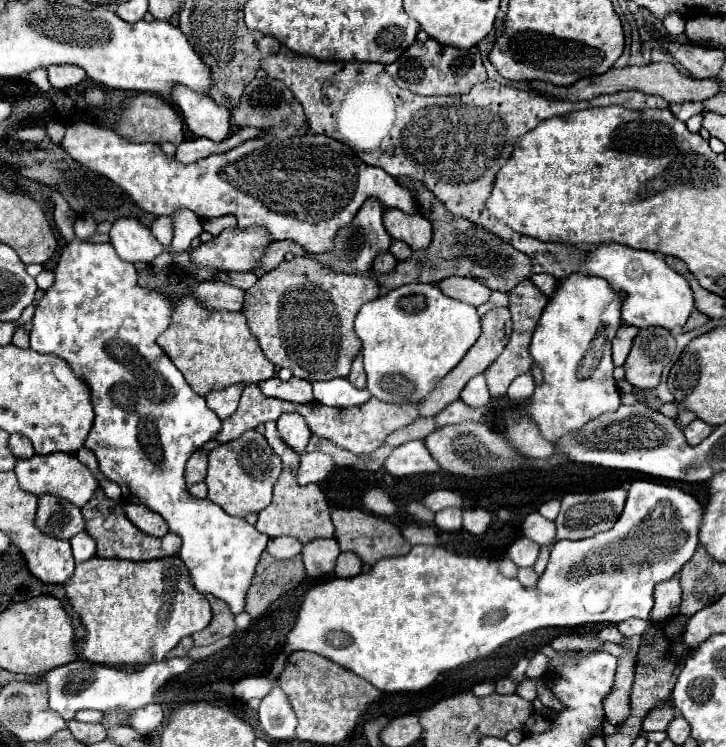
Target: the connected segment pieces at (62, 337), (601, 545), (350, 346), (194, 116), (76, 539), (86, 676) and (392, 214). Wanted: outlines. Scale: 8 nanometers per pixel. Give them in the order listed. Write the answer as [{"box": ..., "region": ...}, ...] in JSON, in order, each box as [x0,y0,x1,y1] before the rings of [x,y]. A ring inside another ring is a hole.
[{"box":[30,215,268,615],"region":[[[90,215],[76,219],[76,237],[62,249],[60,261],[54,269],[56,281],[36,305],[30,347],[38,353],[54,353],[62,357],[72,367],[76,377],[90,387],[96,419],[84,445],[96,455],[100,471],[110,481],[120,485],[124,503],[146,505],[166,519],[170,531],[182,537],[180,559],[188,567],[194,587],[200,593],[212,593],[214,597],[226,601],[230,611],[238,615],[244,611],[246,591],[254,577],[254,567],[260,553],[266,549],[268,537],[256,531],[256,527],[244,519],[230,517],[210,499],[196,499],[188,493],[182,479],[184,465],[198,447],[220,431],[220,419],[208,409],[204,397],[192,391],[182,373],[156,343],[158,335],[162,335],[172,323],[174,305],[170,295],[158,289],[140,287],[136,283],[134,265],[122,261],[110,243],[88,241],[96,233],[96,228],[97,223]]]},{"box":[284,479,702,693],"region":[[[644,479],[634,481],[616,525],[590,539],[556,541],[550,551],[550,563],[534,589],[524,589],[518,579],[504,577],[496,561],[484,557],[460,557],[444,547],[416,545],[404,557],[378,561],[368,573],[360,573],[352,579],[336,577],[308,589],[296,625],[288,633],[284,651],[288,655],[300,649],[318,653],[354,671],[380,691],[406,693],[426,689],[440,673],[484,659],[512,639],[542,627],[574,628],[586,623],[616,625],[630,617],[648,621],[654,585],[670,579],[694,555],[700,523],[702,507],[692,495]]]},{"box":[242,257,380,381],"region":[[[294,257],[292,261],[282,261],[276,269],[258,277],[256,285],[246,291],[242,313],[248,321],[252,335],[260,341],[264,355],[276,367],[288,367],[294,377],[306,381],[328,381],[334,377],[348,377],[352,359],[360,351],[360,339],[354,331],[354,317],[358,309],[376,299],[380,287],[374,279],[354,273],[336,273],[326,269],[314,257]]]},{"box":[172,85,230,141],"region":[[[184,85],[172,87],[172,103],[184,117],[184,123],[196,137],[208,137],[212,141],[222,141],[230,133],[230,111],[212,103],[204,93],[192,91]]]},{"box":[70,531,96,563],"region":[[[82,531],[80,535],[74,535],[70,543],[72,543],[72,553],[74,553],[76,563],[88,561],[96,555],[96,541],[86,531]]]},{"box":[44,655,194,721],"region":[[[184,655],[184,657],[174,657],[166,659],[160,663],[148,663],[136,671],[122,671],[116,667],[108,665],[96,665],[84,659],[78,659],[74,663],[68,663],[56,671],[50,671],[44,675],[44,681],[48,683],[48,699],[52,711],[58,711],[62,719],[70,721],[76,711],[80,709],[96,709],[96,711],[130,711],[132,707],[142,707],[152,703],[154,695],[158,689],[172,677],[186,673],[192,667],[194,659]]]},{"box":[384,209,432,249],"region":[[[384,209],[384,227],[390,237],[408,243],[412,249],[428,247],[432,227],[422,215],[408,215],[400,209]]]}]

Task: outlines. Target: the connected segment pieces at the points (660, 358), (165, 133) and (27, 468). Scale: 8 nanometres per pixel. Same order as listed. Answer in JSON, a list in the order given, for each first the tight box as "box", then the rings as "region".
[{"box":[624,329,676,391],"region":[[[640,329],[632,343],[632,351],[624,363],[626,381],[642,391],[658,387],[662,369],[674,355],[674,347],[676,341],[668,329]]]},{"box":[116,95,184,143],"region":[[[136,95],[126,101],[124,111],[116,123],[120,135],[132,141],[148,143],[180,143],[184,139],[182,119],[178,111],[156,95]]]},{"box":[14,453,98,507],"region":[[[50,453],[50,455],[34,455],[30,459],[16,459],[14,473],[24,491],[34,495],[52,493],[78,507],[82,507],[98,489],[96,477],[76,459],[74,453]]]}]

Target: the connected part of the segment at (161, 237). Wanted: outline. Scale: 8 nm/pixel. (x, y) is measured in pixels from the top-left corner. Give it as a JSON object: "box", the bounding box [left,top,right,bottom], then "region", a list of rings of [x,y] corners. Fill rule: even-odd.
{"box":[152,217,174,245],"region":[[[158,217],[158,219],[152,223],[152,233],[154,233],[154,237],[156,237],[162,245],[170,245],[172,235],[174,235],[174,221],[172,221],[172,217]]]}

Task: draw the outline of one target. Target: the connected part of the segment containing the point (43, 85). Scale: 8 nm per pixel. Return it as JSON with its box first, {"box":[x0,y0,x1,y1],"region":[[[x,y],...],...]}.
{"box":[30,69,50,91],"region":[[[36,69],[36,71],[32,71],[32,73],[30,73],[30,81],[32,81],[38,89],[42,89],[42,91],[48,91],[48,89],[50,89],[50,81],[48,81],[48,77],[46,77],[46,69]]]}

